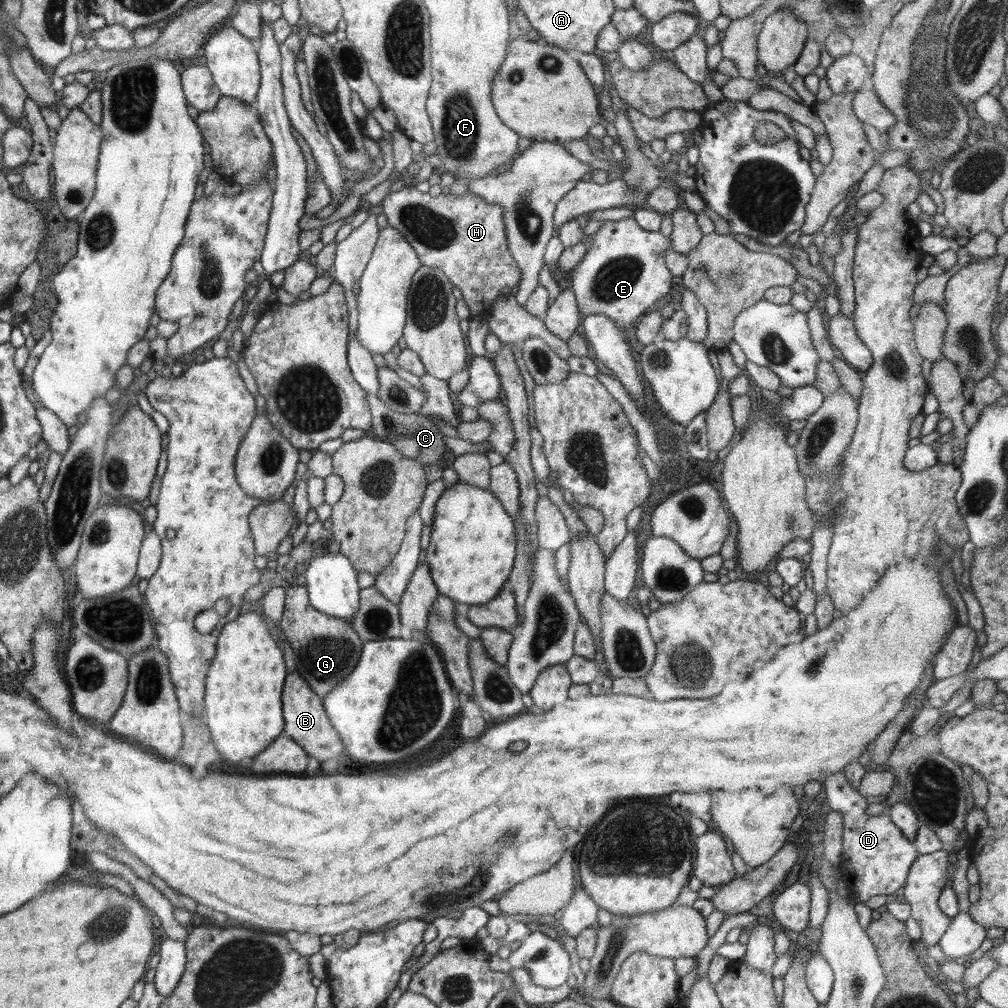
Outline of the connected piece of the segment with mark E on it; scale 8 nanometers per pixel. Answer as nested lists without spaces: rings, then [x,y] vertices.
[[[634,216],[606,223],[593,234],[593,243],[587,249],[584,258],[575,266],[572,274],[572,291],[580,314],[605,314],[612,322],[620,326],[637,323],[642,314],[654,303],[670,294],[674,282],[668,270],[665,254],[671,248],[671,240],[660,232],[647,232],[638,226]]]

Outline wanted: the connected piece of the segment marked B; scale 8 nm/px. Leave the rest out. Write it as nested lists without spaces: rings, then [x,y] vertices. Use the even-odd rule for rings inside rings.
[[[295,670],[285,678],[281,700],[285,720],[282,734],[288,735],[296,744],[299,744],[309,758],[316,758],[325,764],[345,751],[339,734],[326,714],[323,699],[310,689],[298,671]]]

